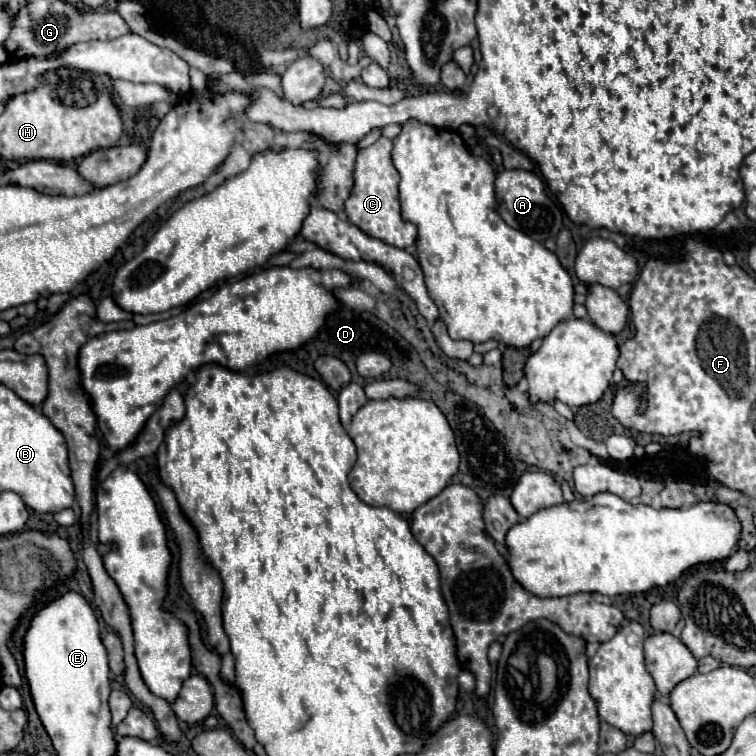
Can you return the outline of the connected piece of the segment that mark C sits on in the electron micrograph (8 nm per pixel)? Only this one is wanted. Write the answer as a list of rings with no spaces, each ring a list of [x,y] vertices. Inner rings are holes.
[[[380,138],[372,146],[358,150],[356,164],[354,164],[354,176],[352,176],[354,188],[350,192],[350,198],[344,202],[344,212],[348,216],[348,222],[358,226],[368,236],[406,250],[414,246],[418,230],[414,224],[402,220],[400,216],[400,202],[398,202],[400,174],[392,164],[390,152],[392,152],[392,140],[388,138]]]

